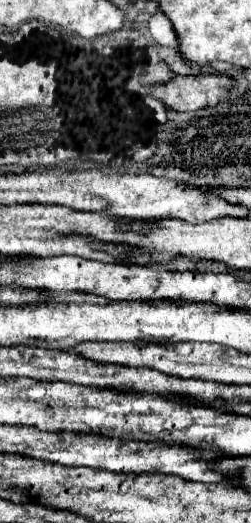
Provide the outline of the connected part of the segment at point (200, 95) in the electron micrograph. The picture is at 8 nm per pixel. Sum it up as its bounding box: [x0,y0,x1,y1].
[154,73,232,111]

